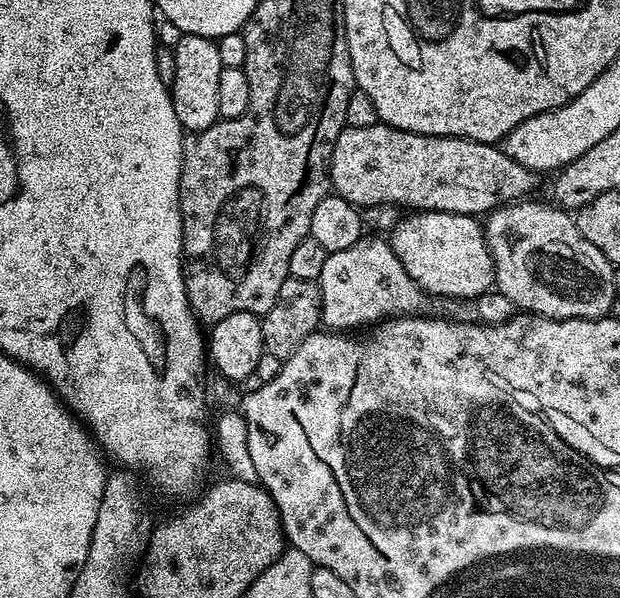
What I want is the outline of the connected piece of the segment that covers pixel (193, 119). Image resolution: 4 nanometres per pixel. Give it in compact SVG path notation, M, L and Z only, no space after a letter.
M183 36L174 47L177 58L177 74L169 85L173 110L187 132L200 132L213 126L220 119L217 98L221 79L221 58L217 55L216 41L204 36Z

